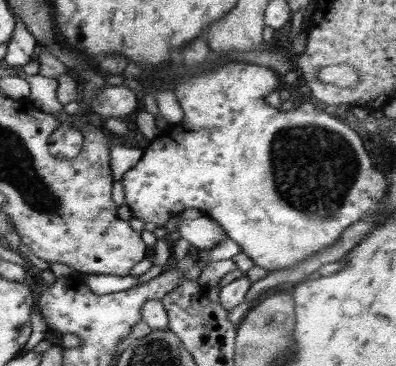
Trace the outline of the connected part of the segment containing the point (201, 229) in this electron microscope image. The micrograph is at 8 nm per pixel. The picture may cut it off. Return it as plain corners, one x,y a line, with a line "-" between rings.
206,214
196,219
180,219
175,237
181,237
198,249
211,250
226,240
224,229

